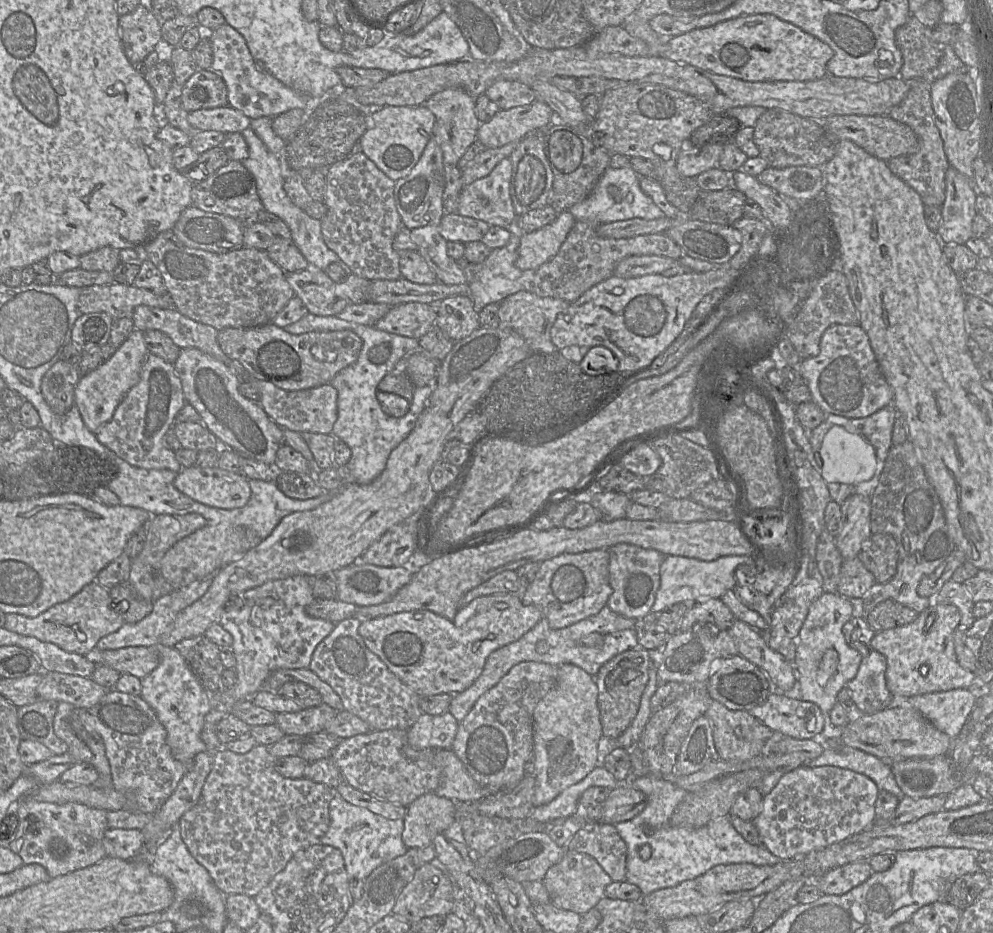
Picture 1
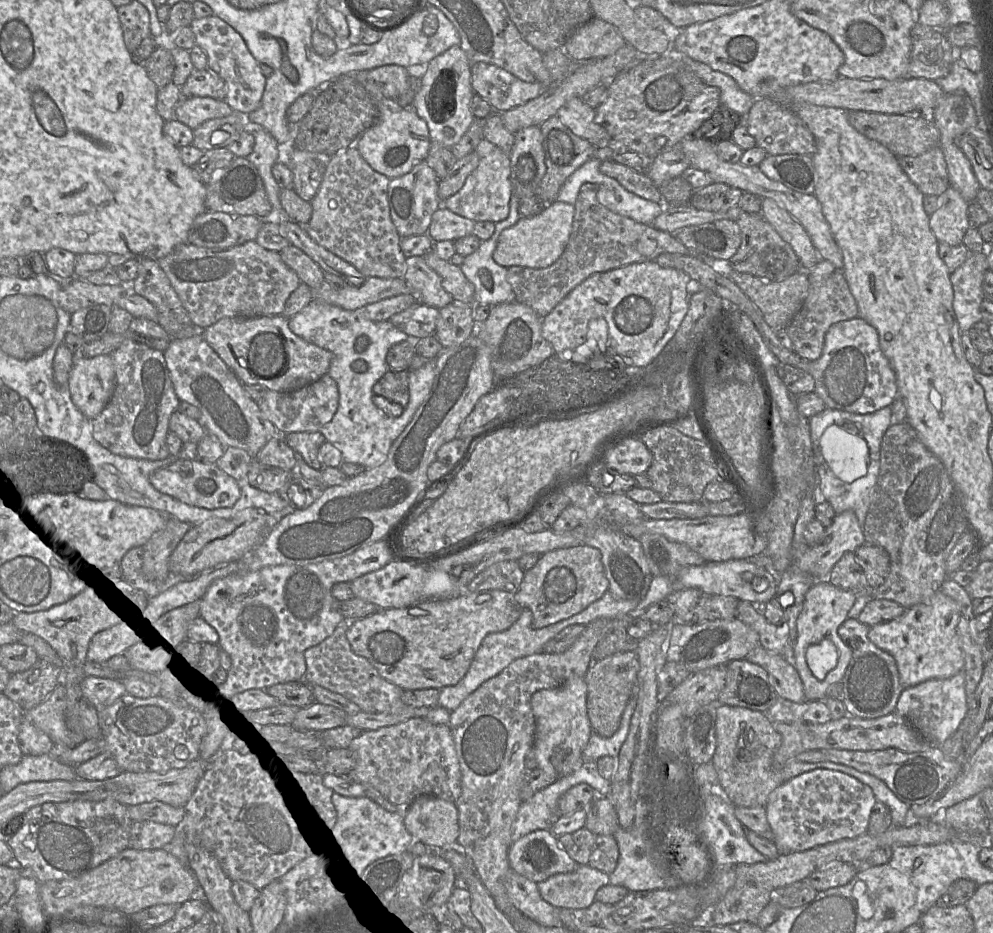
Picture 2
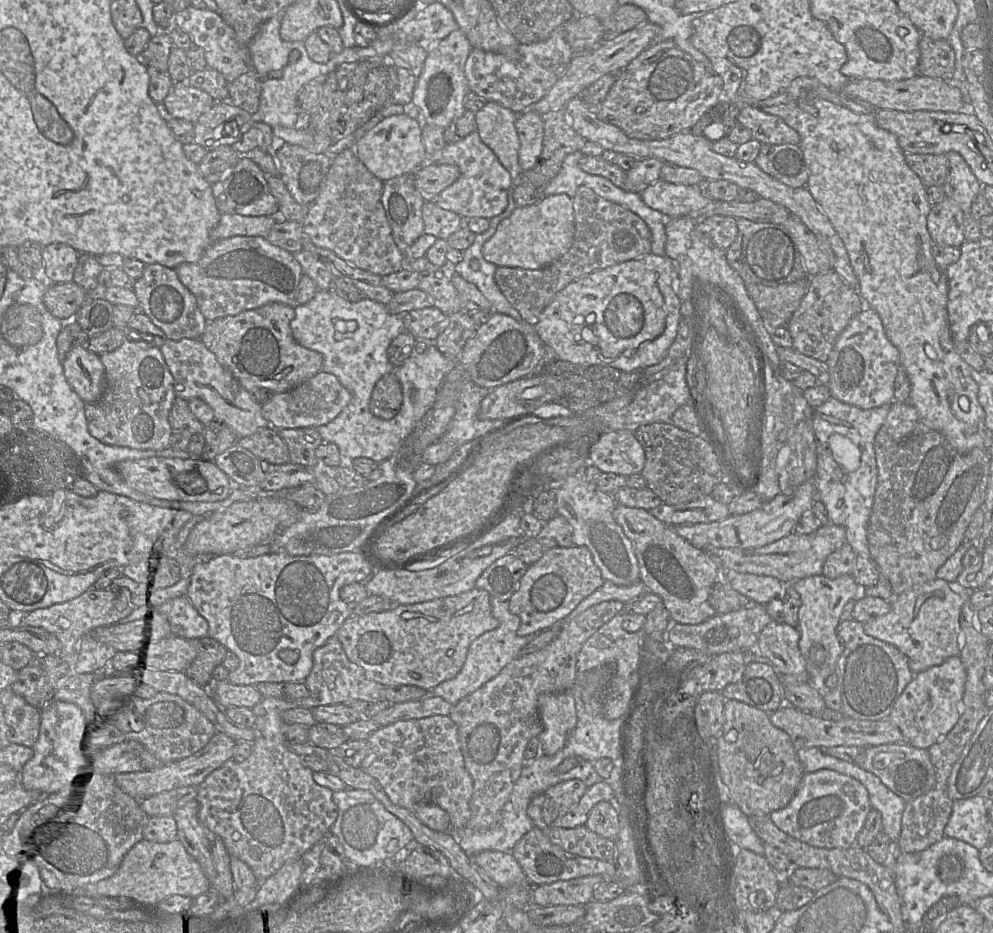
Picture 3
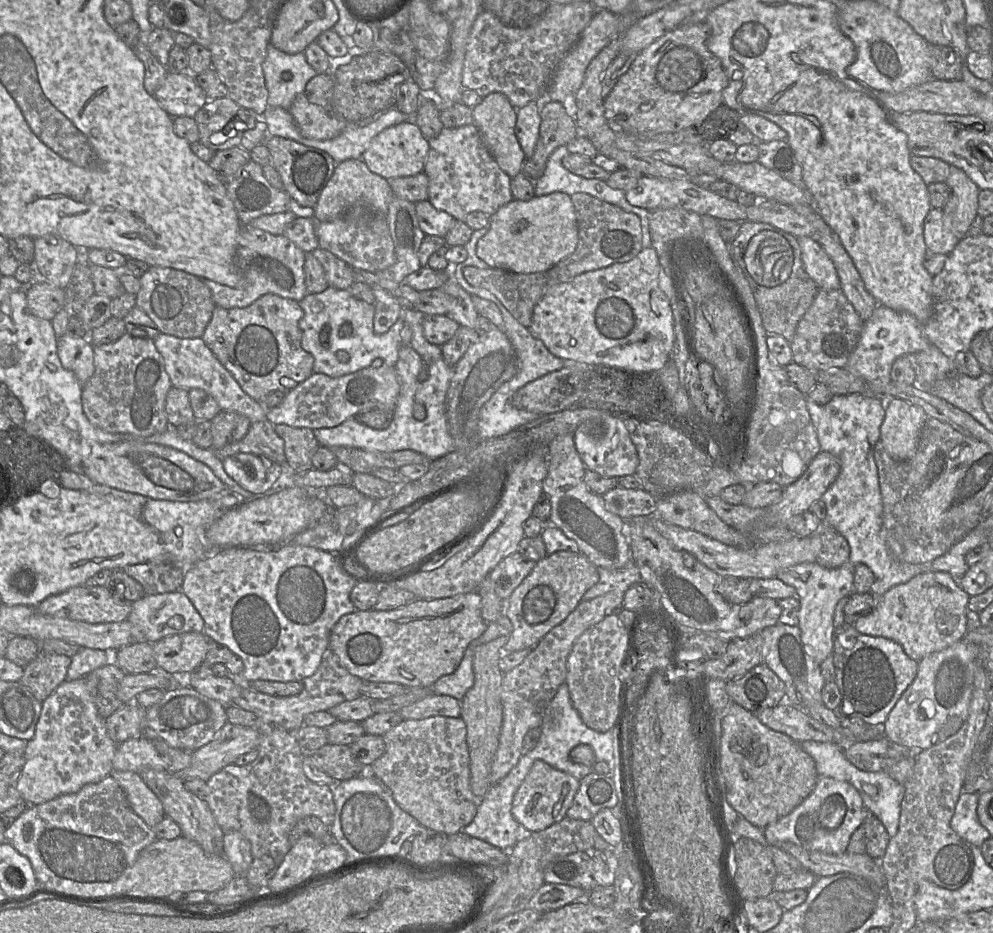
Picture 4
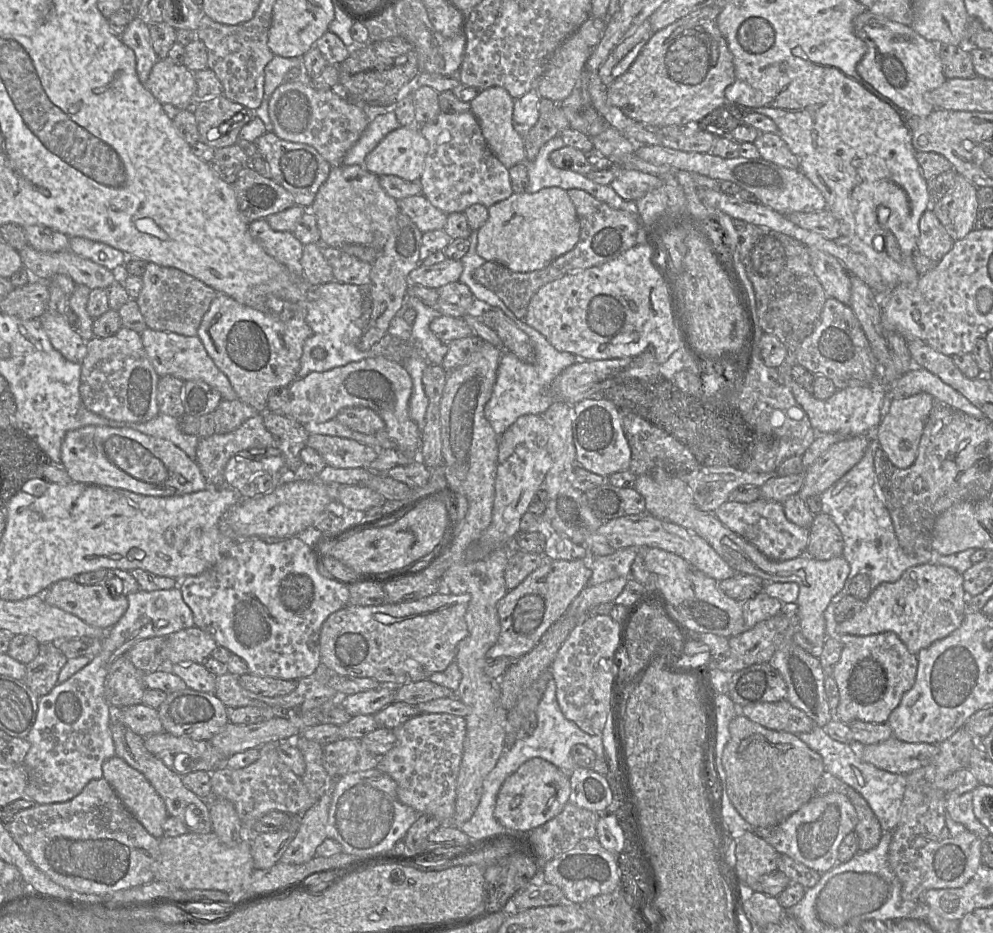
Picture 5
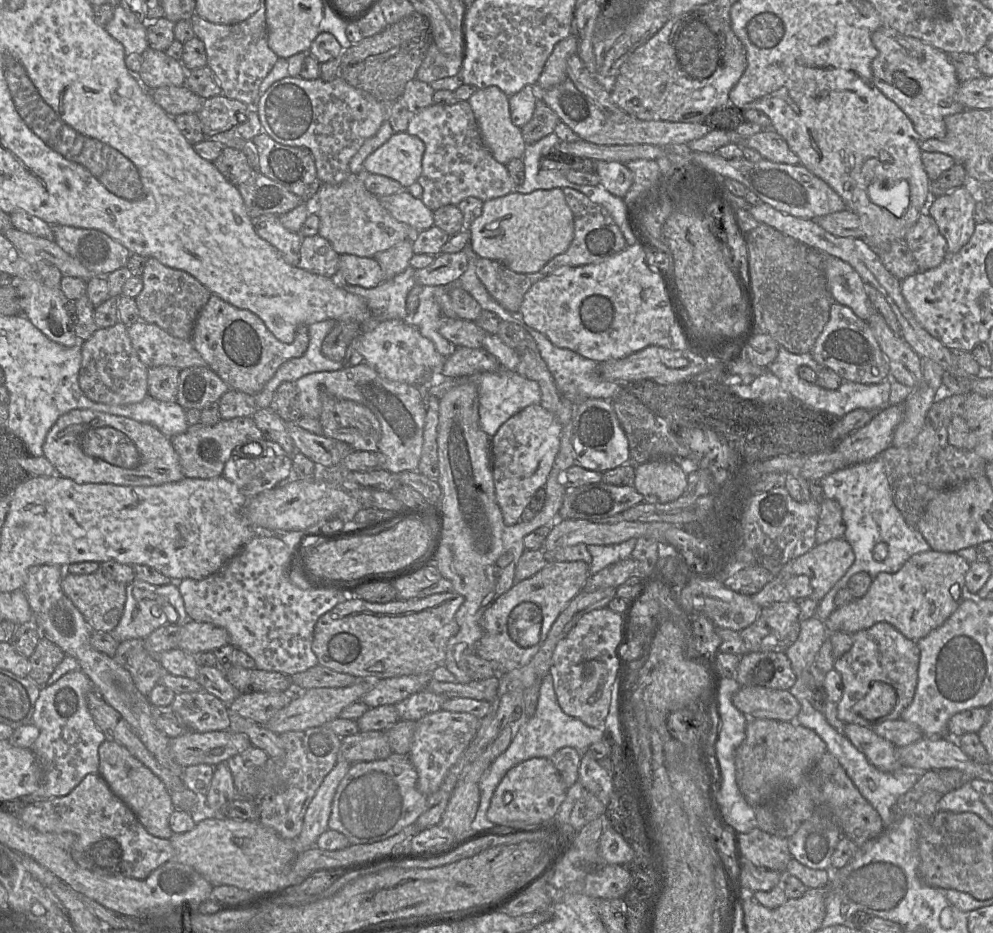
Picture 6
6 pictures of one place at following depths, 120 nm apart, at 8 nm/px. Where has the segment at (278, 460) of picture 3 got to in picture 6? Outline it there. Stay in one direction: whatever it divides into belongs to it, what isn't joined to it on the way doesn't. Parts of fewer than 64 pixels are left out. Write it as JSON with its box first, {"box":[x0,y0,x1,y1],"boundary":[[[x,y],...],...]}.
{"box":[170,416,265,479],"boundary":[[[243,416],[228,420],[221,419],[213,426],[197,423],[189,426],[186,432],[170,438],[170,441],[179,456],[181,471],[185,477],[210,479],[223,474],[225,463],[237,445],[263,438],[265,437],[252,416]]]}

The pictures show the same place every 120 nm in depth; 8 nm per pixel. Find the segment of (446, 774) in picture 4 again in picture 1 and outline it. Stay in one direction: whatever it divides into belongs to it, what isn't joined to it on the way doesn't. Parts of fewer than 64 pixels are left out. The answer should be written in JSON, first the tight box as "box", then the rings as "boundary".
{"box":[330,730,442,807],"boundary":[[[375,730],[342,739],[330,757],[340,769],[343,782],[393,804],[407,807],[419,796],[439,788],[442,770],[432,764],[429,757],[409,759],[404,754],[406,745],[406,730]]]}

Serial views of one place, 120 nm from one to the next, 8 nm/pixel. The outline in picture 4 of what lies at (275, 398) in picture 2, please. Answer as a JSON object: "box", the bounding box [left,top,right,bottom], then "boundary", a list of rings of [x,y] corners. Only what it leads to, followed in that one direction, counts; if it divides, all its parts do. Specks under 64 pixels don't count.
{"box":[266,359,400,428],"boundary":[[[376,359],[370,367],[337,378],[313,373],[297,387],[286,393],[283,401],[266,411],[273,425],[285,424],[296,428],[333,428],[349,418],[371,410],[394,412],[400,383],[394,367]]]}

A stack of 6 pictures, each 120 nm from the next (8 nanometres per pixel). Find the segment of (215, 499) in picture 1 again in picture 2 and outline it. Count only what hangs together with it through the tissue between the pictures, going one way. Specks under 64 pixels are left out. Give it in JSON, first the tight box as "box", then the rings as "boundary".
{"box":[149,460,240,509],"boundary":[[[176,460],[171,465],[154,471],[149,477],[152,486],[163,494],[191,506],[205,509],[229,508],[240,498],[238,482],[214,464],[195,460]]]}

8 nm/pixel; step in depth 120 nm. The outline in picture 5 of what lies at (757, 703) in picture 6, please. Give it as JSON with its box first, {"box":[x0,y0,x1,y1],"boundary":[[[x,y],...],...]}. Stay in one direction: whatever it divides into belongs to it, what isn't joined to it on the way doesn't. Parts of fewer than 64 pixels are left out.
{"box":[739,699,813,734],"boundary":[[[787,699],[739,707],[739,714],[768,729],[800,734],[810,732],[813,720]]]}

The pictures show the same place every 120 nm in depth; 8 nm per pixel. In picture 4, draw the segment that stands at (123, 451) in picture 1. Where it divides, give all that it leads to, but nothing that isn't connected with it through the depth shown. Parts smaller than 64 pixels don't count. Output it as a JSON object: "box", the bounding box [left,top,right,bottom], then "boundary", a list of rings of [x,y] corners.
{"box":[81,332,176,437],"boundary":[[[126,332],[125,334],[123,334],[123,336],[121,336],[113,343],[93,347],[94,373],[91,378],[83,385],[81,395],[83,412],[93,426],[108,433],[127,433],[143,437],[162,433],[169,427],[176,427],[170,426],[167,420],[167,415],[165,411],[165,400],[168,391],[172,386],[170,378],[165,370],[163,358],[156,349],[153,340],[148,338],[135,337]]]}

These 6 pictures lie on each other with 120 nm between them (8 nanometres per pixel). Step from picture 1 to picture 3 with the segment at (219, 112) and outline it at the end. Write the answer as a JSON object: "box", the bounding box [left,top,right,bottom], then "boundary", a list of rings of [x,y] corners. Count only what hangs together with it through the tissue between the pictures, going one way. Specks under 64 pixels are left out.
{"box":[160,82,215,124],"boundary":[[[174,82],[160,106],[167,117],[195,124],[214,103],[215,100],[207,92],[190,86],[187,82]]]}

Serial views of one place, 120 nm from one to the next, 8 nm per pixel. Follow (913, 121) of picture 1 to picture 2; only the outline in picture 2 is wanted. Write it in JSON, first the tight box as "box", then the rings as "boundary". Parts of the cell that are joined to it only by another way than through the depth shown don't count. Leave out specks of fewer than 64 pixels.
{"box":[898,145,950,196],"boundary":[[[940,145],[919,156],[898,157],[898,163],[923,195],[940,196],[950,186]]]}

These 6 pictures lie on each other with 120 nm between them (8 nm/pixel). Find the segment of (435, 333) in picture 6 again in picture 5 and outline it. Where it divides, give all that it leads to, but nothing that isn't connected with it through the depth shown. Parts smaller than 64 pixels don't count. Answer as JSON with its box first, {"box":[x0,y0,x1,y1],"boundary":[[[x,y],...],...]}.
{"box":[408,296,448,365],"boundary":[[[412,296],[408,300],[409,308],[416,312],[411,331],[411,339],[417,346],[416,351],[423,354],[429,365],[442,365],[448,351],[448,345],[441,342],[430,330],[430,323],[441,316],[440,313]]]}

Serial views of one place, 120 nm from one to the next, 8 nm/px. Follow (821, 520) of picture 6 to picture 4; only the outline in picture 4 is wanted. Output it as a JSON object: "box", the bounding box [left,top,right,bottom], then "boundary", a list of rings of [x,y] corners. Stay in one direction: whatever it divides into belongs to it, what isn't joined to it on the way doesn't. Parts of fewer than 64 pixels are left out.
{"box":[815,523,850,569],"boundary":[[[823,523],[817,533],[822,540],[822,547],[815,561],[817,564],[835,569],[849,563],[850,546],[841,534]]]}

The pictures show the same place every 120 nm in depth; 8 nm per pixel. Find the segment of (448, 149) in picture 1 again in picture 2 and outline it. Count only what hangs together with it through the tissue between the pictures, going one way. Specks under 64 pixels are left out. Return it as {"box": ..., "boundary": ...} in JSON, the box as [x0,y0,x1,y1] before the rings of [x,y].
{"box":[411,46,475,148],"boundary":[[[453,46],[424,66],[411,108],[426,121],[431,141],[451,148],[457,144],[475,121],[471,101],[475,95],[471,85],[471,62],[461,46]]]}

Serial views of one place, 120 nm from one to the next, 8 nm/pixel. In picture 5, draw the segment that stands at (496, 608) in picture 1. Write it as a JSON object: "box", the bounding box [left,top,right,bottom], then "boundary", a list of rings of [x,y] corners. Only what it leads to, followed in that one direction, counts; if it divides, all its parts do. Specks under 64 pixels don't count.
{"box":[319,590,470,687],"boundary":[[[441,590],[439,593],[422,598],[415,601],[401,602],[397,604],[384,603],[380,606],[358,606],[349,604],[344,608],[332,613],[323,623],[319,637],[320,661],[321,664],[328,669],[342,676],[372,678],[382,685],[390,685],[399,687],[409,683],[415,683],[428,678],[436,672],[444,671],[452,662],[455,661],[457,647],[460,641],[468,636],[469,631],[465,621],[465,613],[470,602],[469,594],[452,595],[446,590]]]}

